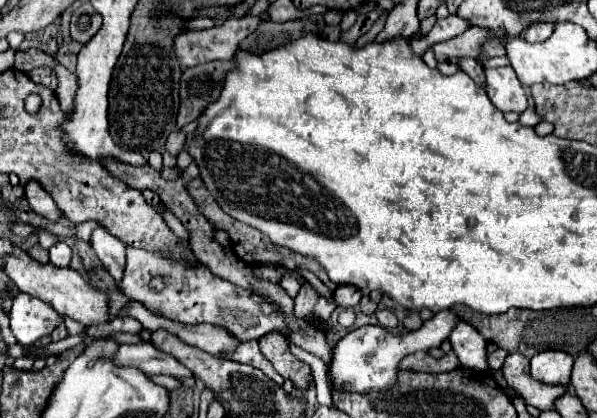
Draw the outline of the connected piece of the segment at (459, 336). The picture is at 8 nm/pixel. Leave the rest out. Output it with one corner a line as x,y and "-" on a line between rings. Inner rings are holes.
458,322
450,334
452,350
456,352
462,366
472,370
486,370
486,340
468,324

